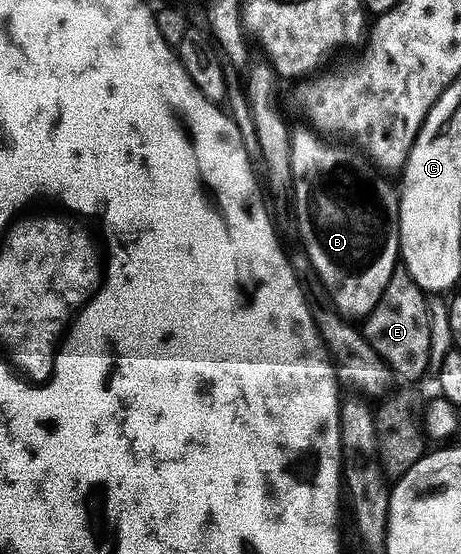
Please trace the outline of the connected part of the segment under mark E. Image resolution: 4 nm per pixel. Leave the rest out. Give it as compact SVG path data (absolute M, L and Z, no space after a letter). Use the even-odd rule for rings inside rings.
M398 269L385 283L377 304L369 311L365 324L360 324L359 330L365 336L367 342L373 347L375 353L389 366L392 374L399 377L403 374L407 379L417 379L431 364L431 341L433 340L433 328L429 319L429 307L425 304L426 292L410 277L409 272Z

